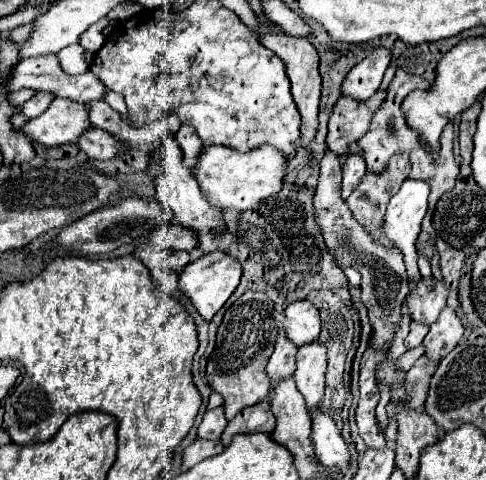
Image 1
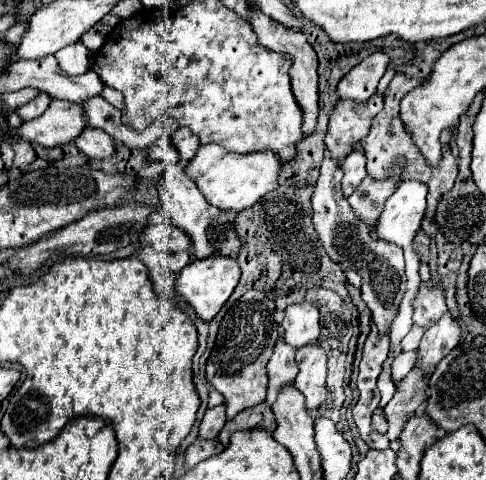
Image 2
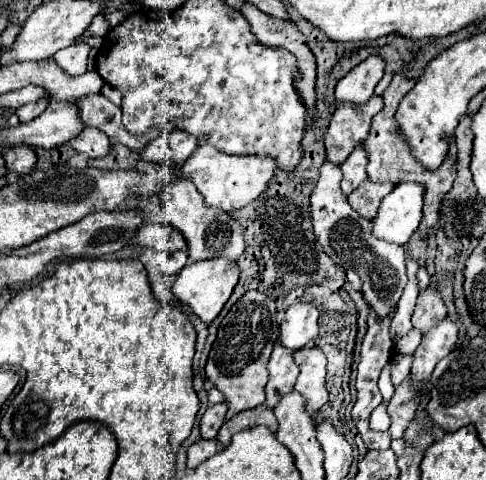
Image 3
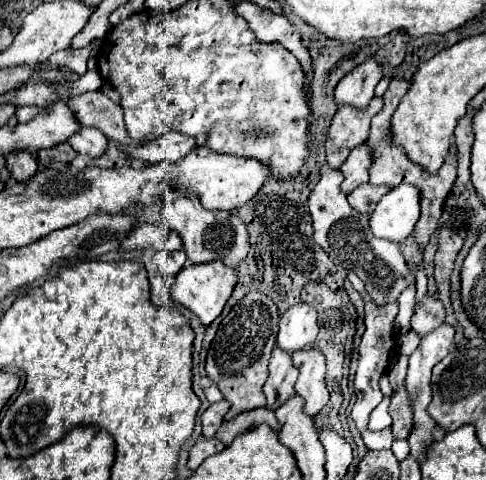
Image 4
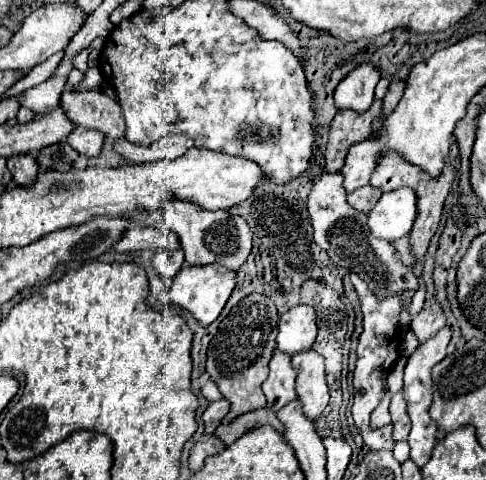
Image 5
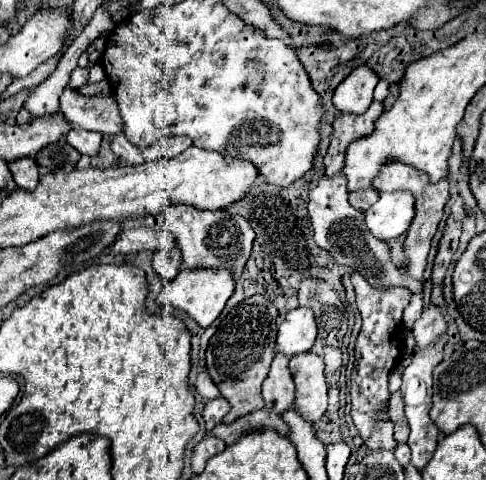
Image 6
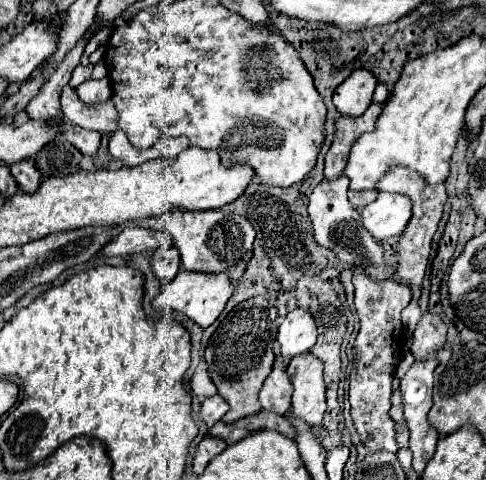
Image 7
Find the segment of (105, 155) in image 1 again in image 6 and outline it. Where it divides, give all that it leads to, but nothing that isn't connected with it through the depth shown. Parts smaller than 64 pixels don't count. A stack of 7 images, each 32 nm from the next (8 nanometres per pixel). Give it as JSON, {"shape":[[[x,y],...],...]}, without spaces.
{"shape":[[[72,128],[66,134],[66,142],[72,144],[80,154],[96,156],[98,150],[100,150],[102,134],[100,132],[90,132],[90,130],[84,130],[84,128]]]}

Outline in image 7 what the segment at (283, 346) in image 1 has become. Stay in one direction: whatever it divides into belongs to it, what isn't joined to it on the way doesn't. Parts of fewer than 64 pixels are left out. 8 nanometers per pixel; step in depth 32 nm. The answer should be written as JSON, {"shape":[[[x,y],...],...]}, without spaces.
{"shape":[[[278,358],[274,362],[272,374],[266,378],[266,382],[260,390],[262,410],[286,414],[290,410],[290,398],[292,398],[292,384],[286,376],[286,368],[282,364],[282,358]]]}

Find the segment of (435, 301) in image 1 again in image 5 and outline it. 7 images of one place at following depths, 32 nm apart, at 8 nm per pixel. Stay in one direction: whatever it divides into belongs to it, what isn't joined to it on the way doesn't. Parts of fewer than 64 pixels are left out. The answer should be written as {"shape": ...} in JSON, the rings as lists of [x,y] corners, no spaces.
{"shape":[[[426,302],[422,312],[410,324],[420,344],[424,344],[424,340],[430,340],[444,326],[446,326],[446,318],[444,318],[442,308],[436,302]]]}

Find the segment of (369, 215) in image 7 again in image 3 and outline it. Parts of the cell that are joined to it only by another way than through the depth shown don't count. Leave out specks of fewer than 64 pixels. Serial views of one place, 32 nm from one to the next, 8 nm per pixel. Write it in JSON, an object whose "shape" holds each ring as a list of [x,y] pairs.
{"shape":[[[402,182],[398,184],[380,204],[378,214],[372,218],[372,232],[376,238],[396,242],[396,244],[406,244],[410,236],[416,232],[420,220],[422,220],[422,196],[424,188],[414,184],[414,182]]]}

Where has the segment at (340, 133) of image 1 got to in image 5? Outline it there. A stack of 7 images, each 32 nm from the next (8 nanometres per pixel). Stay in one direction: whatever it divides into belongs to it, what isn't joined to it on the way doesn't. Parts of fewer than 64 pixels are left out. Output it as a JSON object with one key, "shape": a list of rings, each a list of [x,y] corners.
{"shape":[[[374,100],[372,106],[358,114],[352,110],[340,110],[330,124],[328,148],[326,148],[326,168],[328,172],[340,172],[348,148],[372,134],[372,120],[380,116],[382,102]]]}

